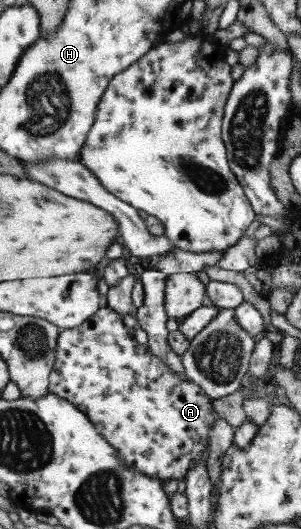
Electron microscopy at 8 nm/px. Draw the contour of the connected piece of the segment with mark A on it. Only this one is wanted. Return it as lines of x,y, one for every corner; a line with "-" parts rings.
108,305
102,306
85,324
61,331
58,360
50,376
50,392
86,412
131,468
162,481
186,478
201,458
210,455
211,428
221,418
205,389
189,378
181,379
181,375
177,375
177,371
171,369
159,355
155,355
149,345
139,348
139,342
127,330
123,314

